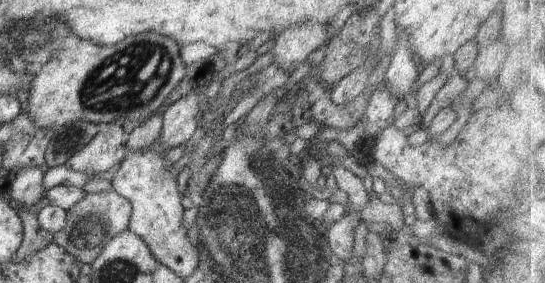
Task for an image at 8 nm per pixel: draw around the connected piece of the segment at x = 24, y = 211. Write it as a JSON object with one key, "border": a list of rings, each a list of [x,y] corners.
{"border":[[[22,206],[17,212],[23,226],[23,241],[16,251],[16,258],[28,258],[53,242],[53,234],[46,232],[38,222],[37,209]]]}

